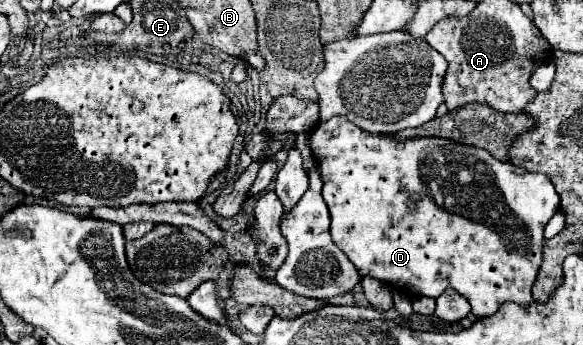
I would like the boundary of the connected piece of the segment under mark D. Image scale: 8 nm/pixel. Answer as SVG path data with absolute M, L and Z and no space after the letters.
M343 115L331 117L329 121L317 123L315 129L311 129L311 151L315 159L319 161L319 175L323 181L323 199L331 213L331 235L333 241L341 247L341 251L351 259L351 263L357 267L359 275L375 277L383 283L393 283L397 289L405 291L411 297L427 295L437 299L445 289L459 291L473 307L473 315L477 317L489 317L493 315L501 303L515 301L515 303L531 303L531 287L535 281L535 275L539 271L539 263L543 259L543 227L547 221L557 213L559 209L559 195L553 187L553 183L543 173L529 173L521 167L515 167L513 163L499 161L491 157L485 149L453 143L451 139L443 137L415 137L415 139L393 139L389 135L375 135L369 131L363 131L361 127L355 127L349 119Z

